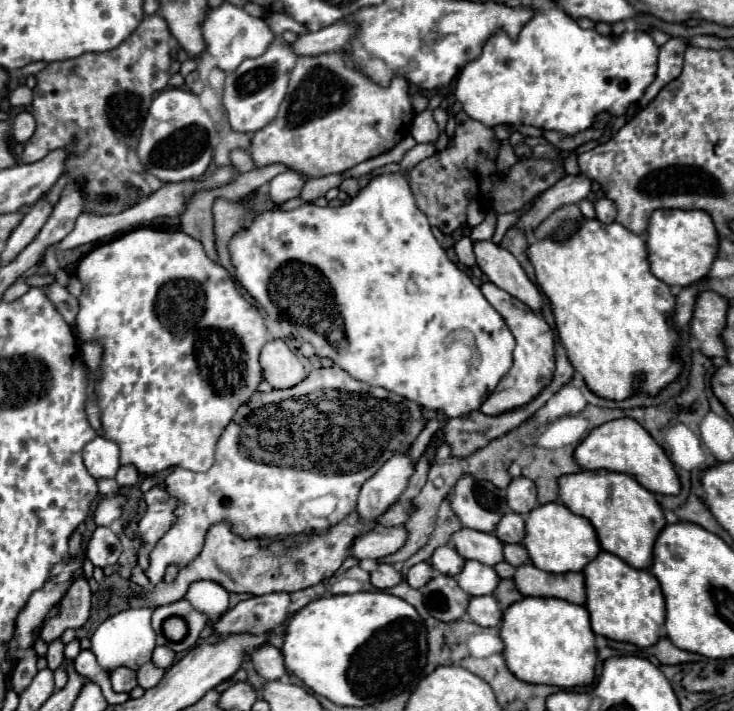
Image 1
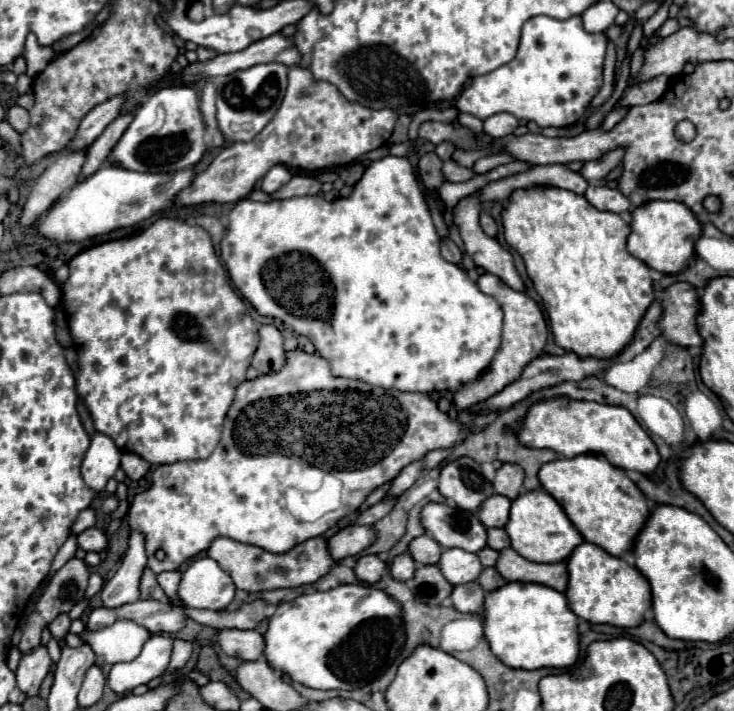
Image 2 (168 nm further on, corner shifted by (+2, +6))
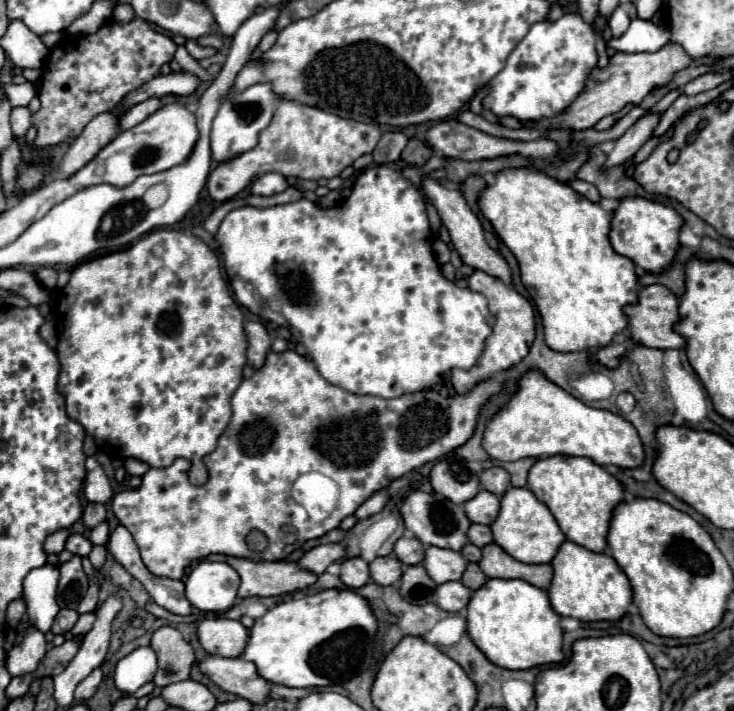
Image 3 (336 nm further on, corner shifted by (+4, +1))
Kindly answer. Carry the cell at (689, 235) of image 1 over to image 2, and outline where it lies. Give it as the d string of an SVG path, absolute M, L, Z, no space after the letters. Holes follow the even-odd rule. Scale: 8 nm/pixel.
M647 201L631 211L631 233L627 237L627 251L641 259L651 269L673 275L679 273L695 257L695 241L701 235L701 223L679 201Z

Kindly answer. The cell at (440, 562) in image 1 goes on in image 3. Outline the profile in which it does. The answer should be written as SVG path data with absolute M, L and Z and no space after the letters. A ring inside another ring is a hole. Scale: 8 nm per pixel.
M399 538L393 552L405 566L421 564L425 560L425 546L417 538Z

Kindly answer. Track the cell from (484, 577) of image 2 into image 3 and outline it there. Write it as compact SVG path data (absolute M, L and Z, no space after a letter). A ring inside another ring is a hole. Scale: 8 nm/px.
M469 564L467 570L465 570L465 574L463 574L463 578L461 578L461 582L463 582L467 588L471 588L471 590L479 590L479 588L487 582L487 578L485 578L485 574L481 572L479 564Z

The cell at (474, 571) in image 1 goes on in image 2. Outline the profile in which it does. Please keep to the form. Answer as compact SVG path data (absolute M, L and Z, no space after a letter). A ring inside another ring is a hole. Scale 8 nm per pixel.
M443 549L437 565L439 565L443 577L447 577L447 581L451 585L475 581L483 569L479 557L475 553L463 551L463 549Z

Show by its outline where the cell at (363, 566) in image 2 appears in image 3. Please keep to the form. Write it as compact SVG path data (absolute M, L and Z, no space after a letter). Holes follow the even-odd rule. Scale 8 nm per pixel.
M347 558L343 564L341 564L341 576L343 584L347 588L363 588L369 580L371 580L371 574L369 574L369 564L363 560L363 558Z

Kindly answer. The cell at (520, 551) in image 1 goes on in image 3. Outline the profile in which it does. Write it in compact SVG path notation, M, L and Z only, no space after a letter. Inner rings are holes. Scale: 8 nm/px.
M473 524L473 526L469 528L469 542L475 544L475 546L479 546L479 548L483 548L483 546L487 546L487 544L493 544L495 540L493 540L493 532L491 532L489 526Z

